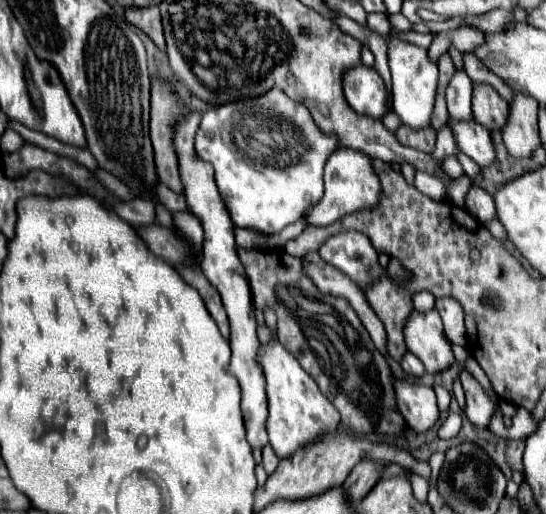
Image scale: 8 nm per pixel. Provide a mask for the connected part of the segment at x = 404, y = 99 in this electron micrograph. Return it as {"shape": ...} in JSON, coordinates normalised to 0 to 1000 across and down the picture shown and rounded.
{"shape":[[[714,66],[711,86],[711,125],[718,132],[718,175],[722,175],[722,218],[733,226],[736,241],[751,249],[788,245],[788,226],[795,210],[795,187],[802,167],[802,125],[780,117],[780,97],[733,78]]]}

